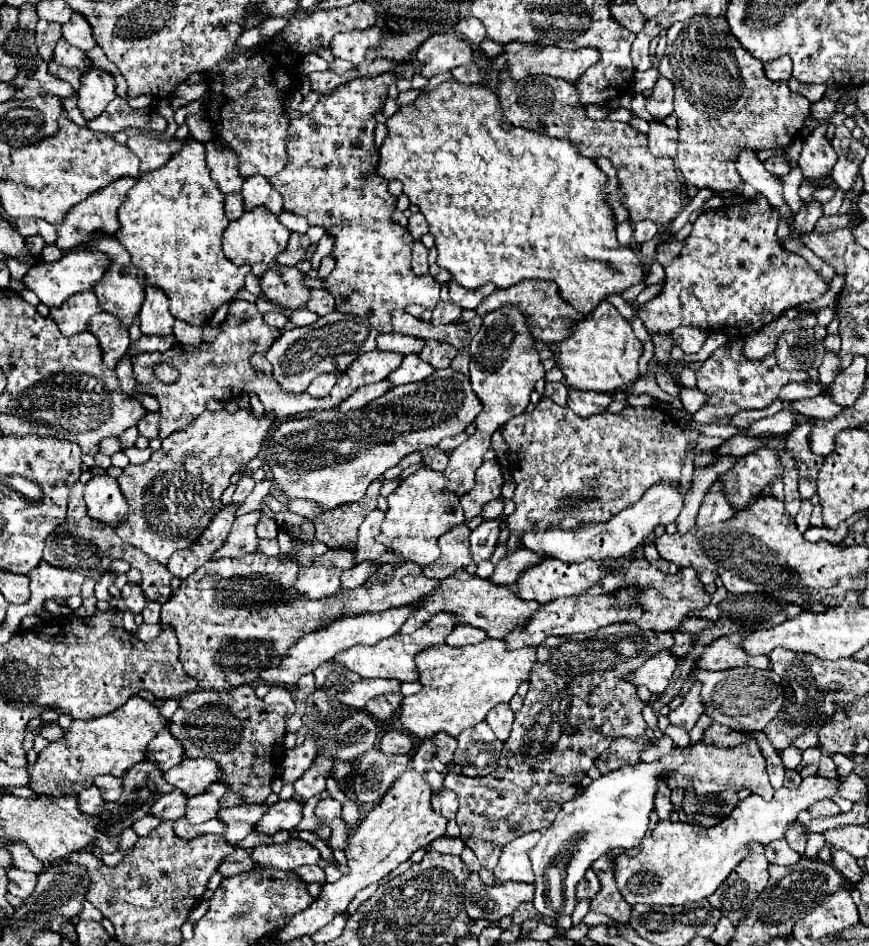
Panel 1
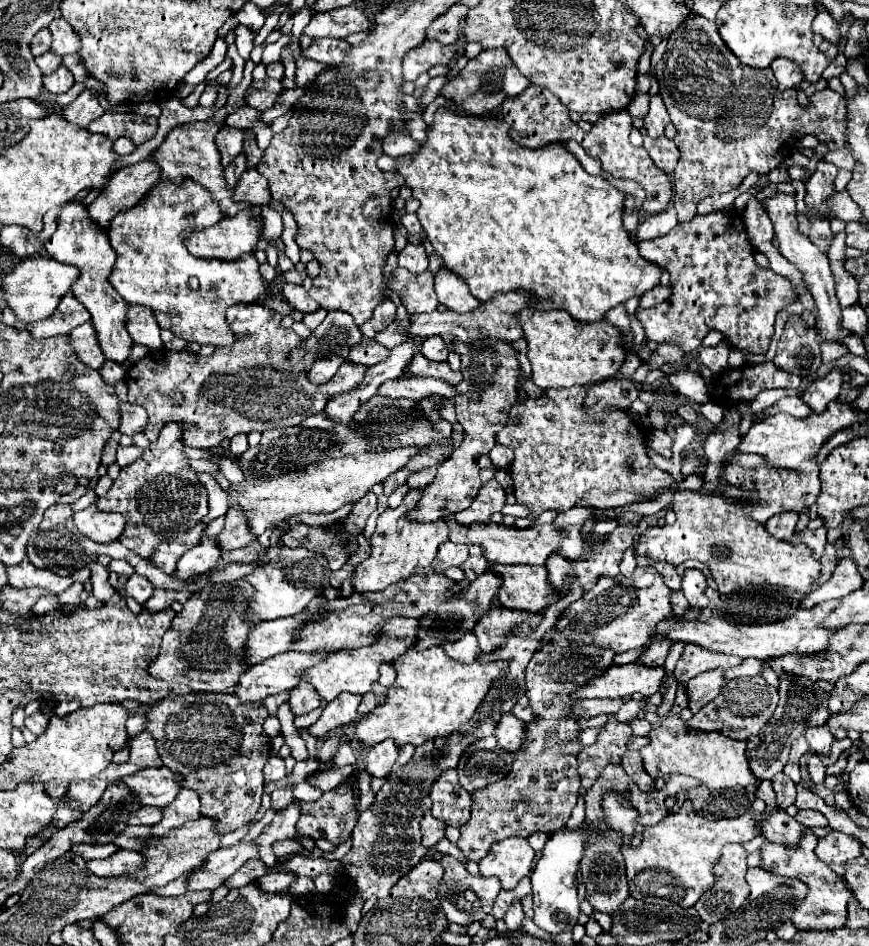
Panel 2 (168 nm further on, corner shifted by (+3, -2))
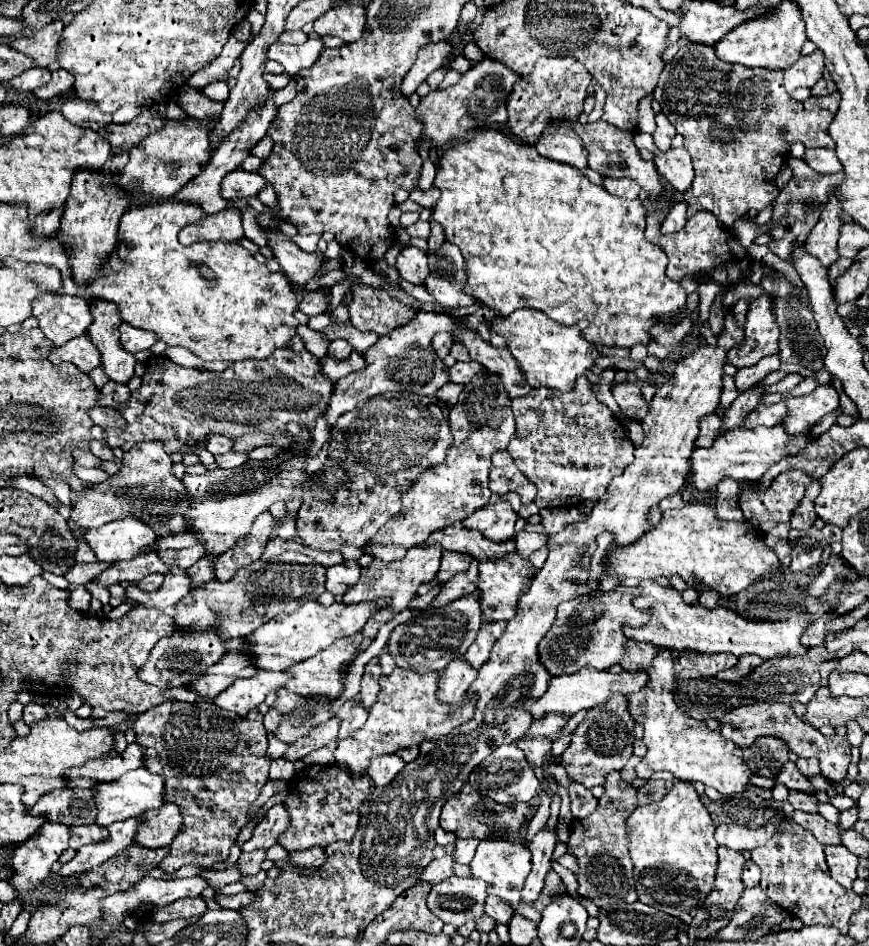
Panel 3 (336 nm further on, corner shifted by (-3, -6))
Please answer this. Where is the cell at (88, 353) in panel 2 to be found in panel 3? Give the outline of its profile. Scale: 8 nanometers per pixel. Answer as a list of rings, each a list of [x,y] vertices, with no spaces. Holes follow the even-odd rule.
[[[82,336],[82,338],[76,338],[72,342],[66,342],[60,348],[52,348],[50,354],[48,354],[48,360],[52,364],[72,362],[84,374],[88,374],[88,372],[92,372],[94,368],[100,366],[100,354],[98,354],[96,346],[92,346],[88,336]]]

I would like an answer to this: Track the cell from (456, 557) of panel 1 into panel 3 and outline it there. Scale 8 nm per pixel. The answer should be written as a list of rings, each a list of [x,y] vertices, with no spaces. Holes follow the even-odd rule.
[[[442,554],[442,564],[436,580],[440,580],[440,584],[448,582],[452,576],[468,570],[470,562],[472,558],[468,558],[468,554]]]

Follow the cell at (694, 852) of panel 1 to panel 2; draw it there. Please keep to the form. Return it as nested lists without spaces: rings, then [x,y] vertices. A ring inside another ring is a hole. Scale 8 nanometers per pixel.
[[[686,800],[684,806],[668,814],[664,820],[660,820],[652,828],[644,828],[642,832],[642,844],[640,848],[622,846],[622,856],[626,862],[626,876],[628,876],[628,888],[630,896],[644,900],[648,904],[658,904],[658,900],[670,900],[680,904],[682,908],[694,906],[700,896],[714,886],[714,868],[720,860],[722,848],[730,842],[748,842],[756,836],[760,836],[760,820],[768,820],[772,814],[780,812],[782,808],[772,808],[764,812],[748,810],[746,814],[738,818],[724,818],[724,820],[704,820],[702,816],[694,814],[692,804]]]

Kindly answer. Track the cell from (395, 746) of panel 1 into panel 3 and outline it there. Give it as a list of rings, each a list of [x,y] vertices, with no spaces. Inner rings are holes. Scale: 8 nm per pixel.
[[[384,754],[370,760],[368,766],[368,778],[374,782],[374,786],[386,786],[394,780],[394,776],[404,768],[404,760],[396,754]]]

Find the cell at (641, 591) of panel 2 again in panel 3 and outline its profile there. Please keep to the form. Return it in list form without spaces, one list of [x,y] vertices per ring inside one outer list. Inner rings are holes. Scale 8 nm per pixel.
[[[616,588],[612,594],[594,592],[590,596],[562,602],[558,606],[558,616],[552,628],[538,646],[538,658],[540,662],[544,662],[550,676],[576,672],[582,666],[608,670],[608,666],[618,664],[620,658],[624,658],[626,644],[622,626],[642,626],[648,620],[648,612],[636,610],[632,606],[632,598],[636,594],[640,594],[640,590],[636,588]]]

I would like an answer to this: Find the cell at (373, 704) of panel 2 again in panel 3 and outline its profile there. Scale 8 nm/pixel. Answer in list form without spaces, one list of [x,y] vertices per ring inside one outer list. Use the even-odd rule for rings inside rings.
[[[372,658],[368,664],[366,664],[366,674],[362,678],[362,690],[360,690],[360,696],[362,696],[362,702],[364,702],[364,708],[370,708],[374,702],[376,702],[376,694],[378,694],[378,682],[374,680],[374,674],[372,670],[378,670],[374,668],[378,662],[378,658]]]

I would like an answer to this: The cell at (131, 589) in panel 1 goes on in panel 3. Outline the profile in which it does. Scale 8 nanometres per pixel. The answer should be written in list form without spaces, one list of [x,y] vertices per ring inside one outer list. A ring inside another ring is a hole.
[[[150,574],[150,576],[146,576],[146,578],[142,578],[142,580],[138,582],[138,588],[144,590],[144,592],[154,592],[154,590],[160,588],[162,580],[164,580],[162,574]]]

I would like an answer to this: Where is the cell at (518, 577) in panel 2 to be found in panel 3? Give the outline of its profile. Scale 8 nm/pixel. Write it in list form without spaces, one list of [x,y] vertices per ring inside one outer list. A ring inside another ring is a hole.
[[[504,554],[498,560],[484,560],[478,564],[478,578],[480,578],[480,586],[476,586],[478,594],[480,594],[480,608],[482,608],[482,616],[490,622],[496,620],[510,620],[512,614],[516,614],[516,604],[518,604],[518,594],[522,590],[522,586],[530,580],[534,568],[532,564],[518,556],[518,554]]]

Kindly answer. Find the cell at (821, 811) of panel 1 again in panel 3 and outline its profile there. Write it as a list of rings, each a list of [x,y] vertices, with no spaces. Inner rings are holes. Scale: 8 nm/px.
[[[794,810],[790,818],[792,818],[794,822],[798,822],[800,826],[804,826],[806,830],[810,830],[820,844],[824,844],[824,846],[828,846],[828,844],[832,844],[832,846],[840,844],[838,826],[830,824],[830,822],[824,820],[820,814],[806,814],[806,812],[802,812],[802,810]]]

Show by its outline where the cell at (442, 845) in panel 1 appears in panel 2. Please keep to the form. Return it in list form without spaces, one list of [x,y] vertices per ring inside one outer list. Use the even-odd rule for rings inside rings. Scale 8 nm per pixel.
[[[444,854],[442,856],[442,866],[446,870],[444,880],[442,880],[442,890],[438,894],[440,898],[440,906],[446,912],[446,918],[450,918],[450,922],[468,926],[474,920],[484,920],[488,914],[492,914],[492,906],[502,890],[498,878],[482,878],[482,876],[472,876],[454,856]]]

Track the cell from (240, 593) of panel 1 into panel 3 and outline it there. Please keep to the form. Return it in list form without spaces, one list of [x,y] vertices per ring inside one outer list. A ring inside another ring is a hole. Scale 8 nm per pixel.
[[[172,634],[168,638],[162,638],[152,650],[148,660],[138,668],[138,678],[142,682],[154,684],[158,688],[180,688],[192,682],[192,678],[198,678],[204,674],[204,670],[212,664],[216,664],[222,656],[220,650],[224,650],[224,642],[216,638],[214,634]]]

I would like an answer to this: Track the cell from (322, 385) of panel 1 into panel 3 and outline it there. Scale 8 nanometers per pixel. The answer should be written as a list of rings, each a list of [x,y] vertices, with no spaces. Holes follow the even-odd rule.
[[[332,340],[330,348],[328,348],[328,354],[332,354],[332,358],[346,358],[352,352],[354,352],[354,348],[348,340]]]

